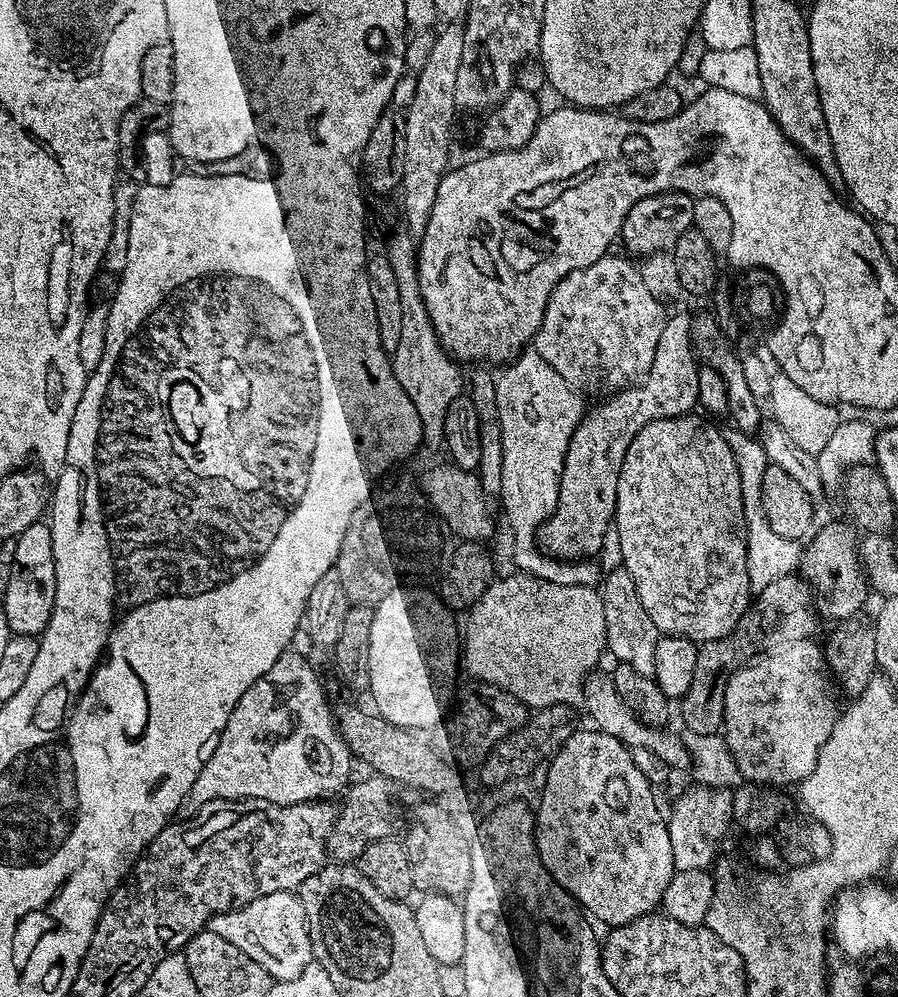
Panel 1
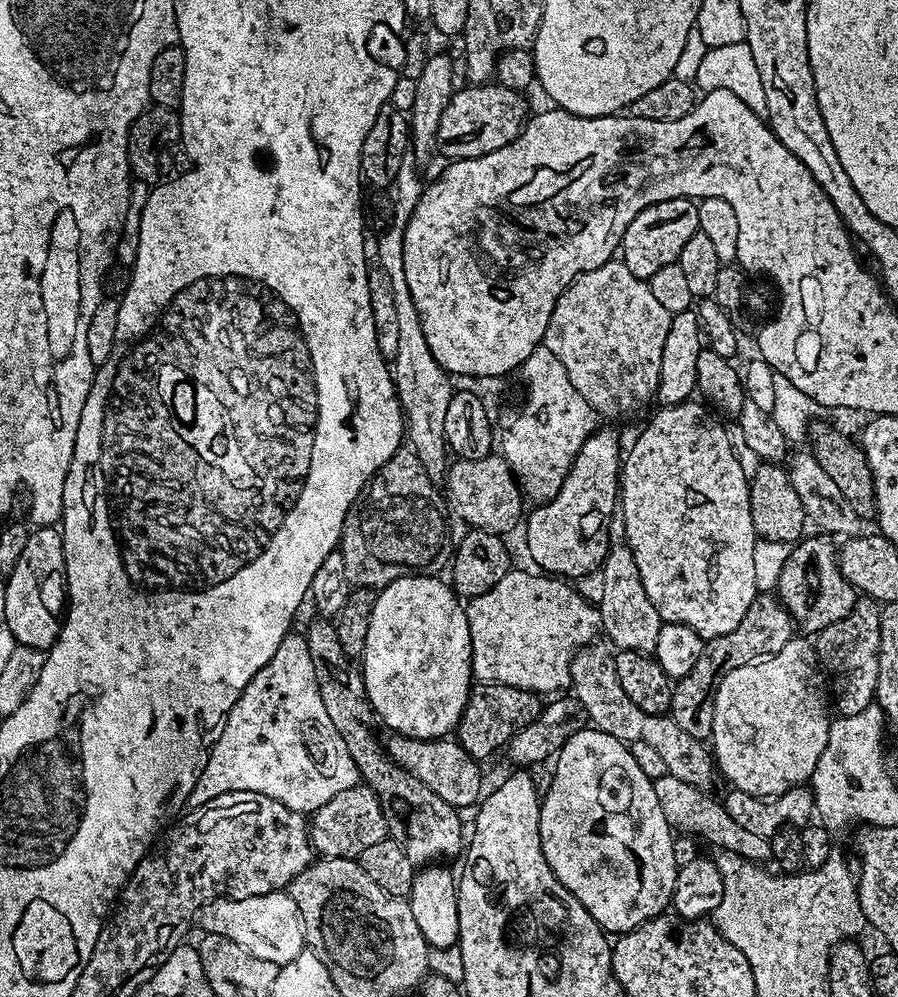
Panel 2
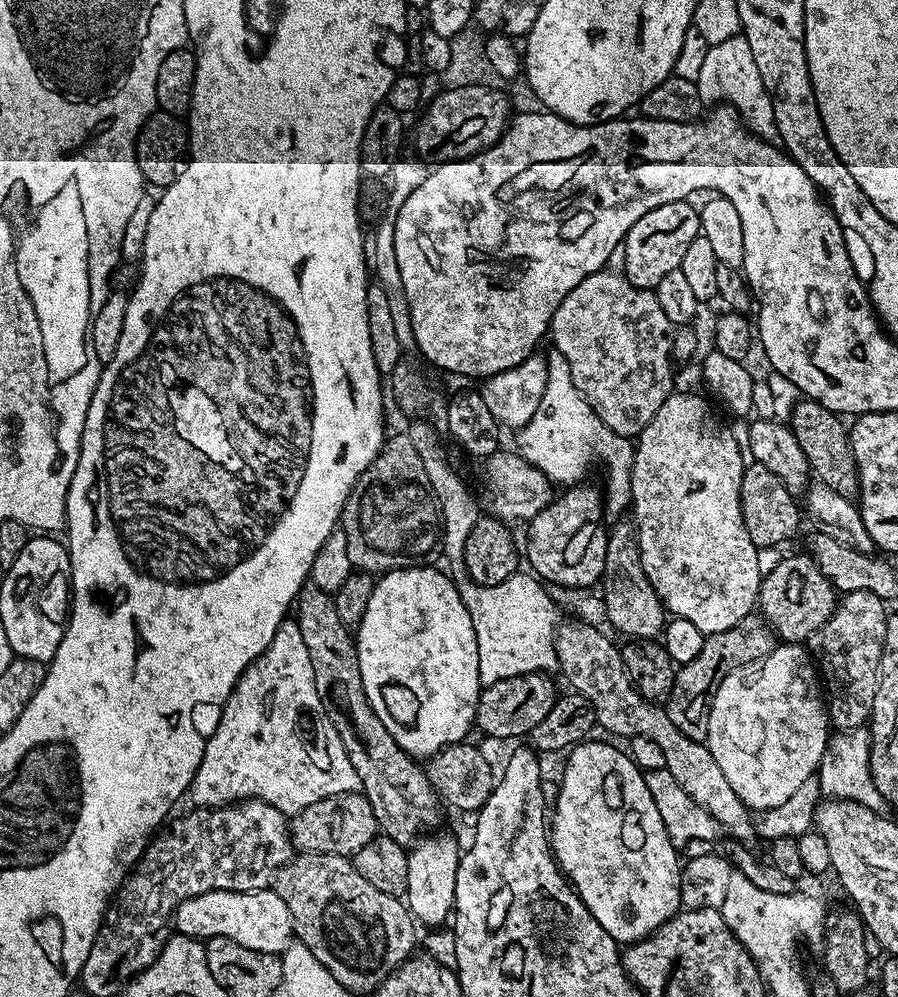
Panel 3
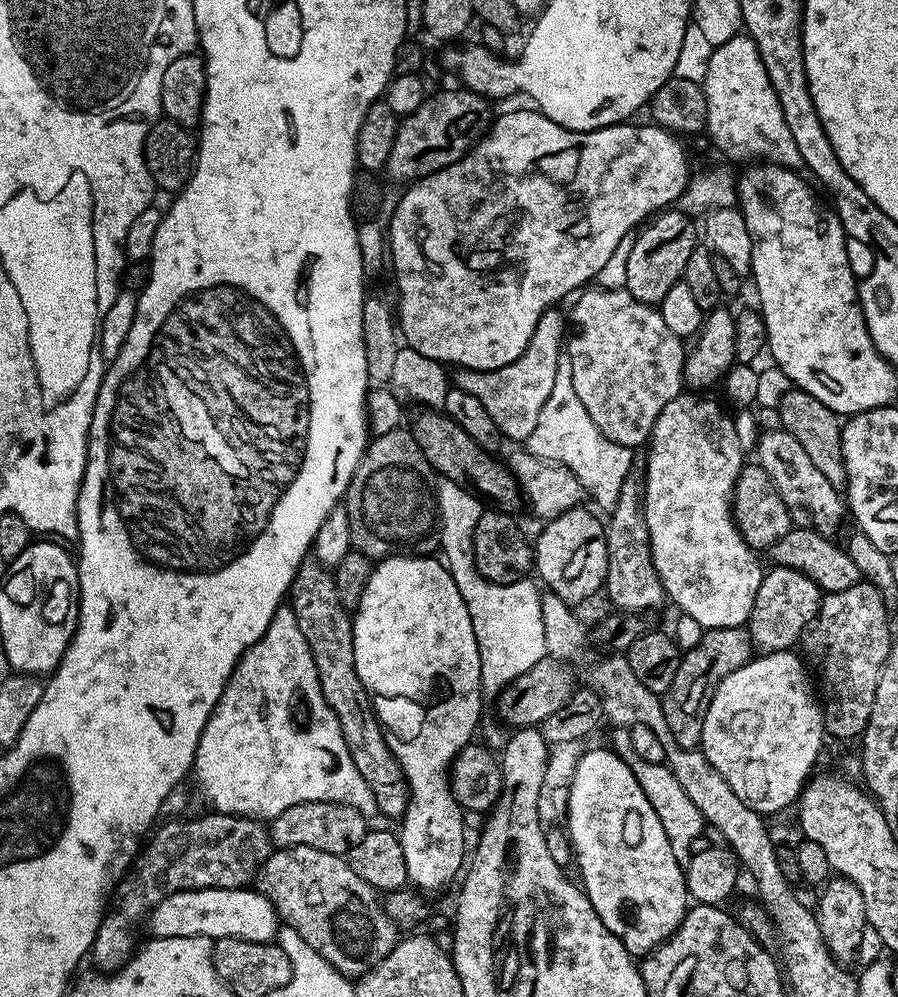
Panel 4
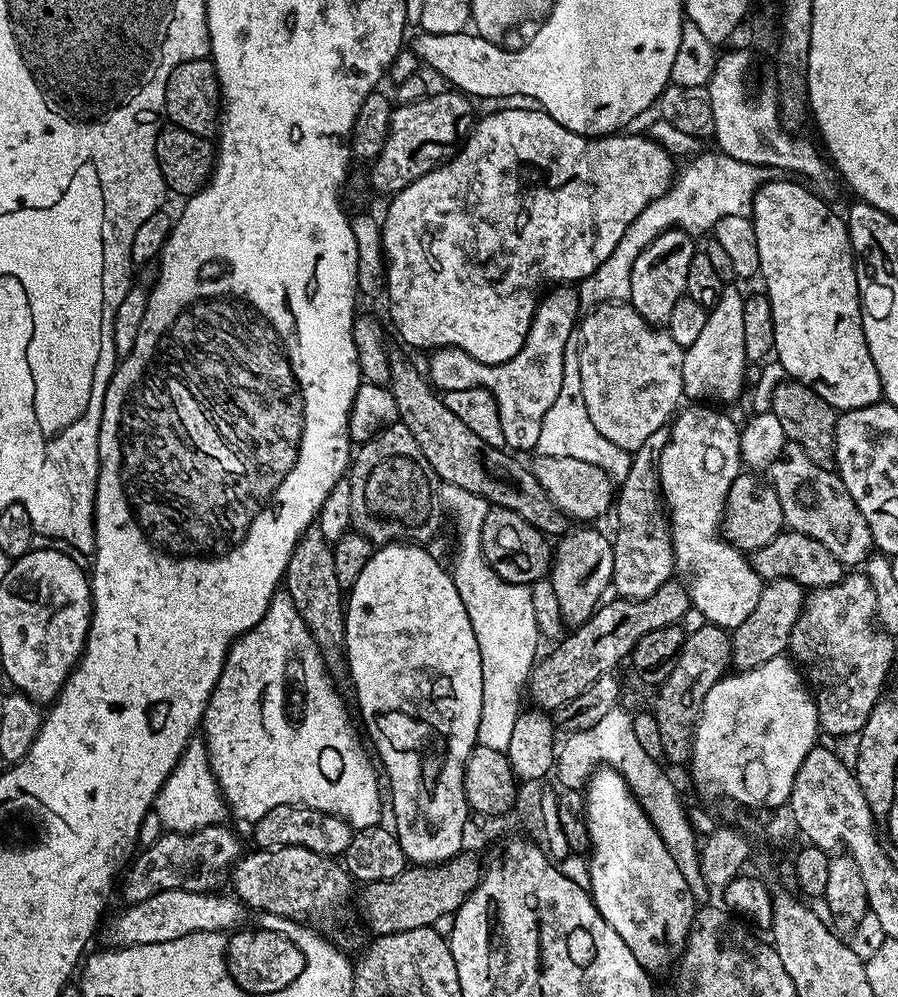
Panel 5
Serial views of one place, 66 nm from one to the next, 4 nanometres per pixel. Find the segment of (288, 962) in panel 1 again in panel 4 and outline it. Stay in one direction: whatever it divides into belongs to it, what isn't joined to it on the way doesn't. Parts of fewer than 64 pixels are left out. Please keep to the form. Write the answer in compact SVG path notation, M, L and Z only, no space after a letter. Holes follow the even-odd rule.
M251 887L242 888L195 888L185 892L175 892L158 906L154 906L146 917L146 928L152 931L153 937L162 940L195 940L197 938L207 938L213 942L222 938L242 938L250 942L262 942L267 944L275 941L278 936L278 917L274 906L269 902L259 890Z

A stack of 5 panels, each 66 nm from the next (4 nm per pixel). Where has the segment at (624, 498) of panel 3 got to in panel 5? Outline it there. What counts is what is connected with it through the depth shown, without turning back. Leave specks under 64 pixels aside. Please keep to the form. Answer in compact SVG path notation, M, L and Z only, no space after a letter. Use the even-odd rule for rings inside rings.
M568 347L564 355L562 390L558 390L554 406L550 406L550 410L546 410L542 417L542 430L538 433L535 451L542 456L579 458L582 462L590 462L590 466L598 466L616 482L626 478L632 465L629 449L614 446L610 438L602 438L602 434L598 434L598 426L590 422L586 398L582 398L582 376L578 370L578 351L575 347Z

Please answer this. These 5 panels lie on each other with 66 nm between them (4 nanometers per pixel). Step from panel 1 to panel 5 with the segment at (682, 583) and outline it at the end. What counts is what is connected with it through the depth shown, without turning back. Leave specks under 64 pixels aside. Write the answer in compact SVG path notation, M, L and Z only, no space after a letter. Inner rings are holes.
M692 402L689 408L681 407L675 413L670 424L668 441L660 451L658 471L660 473L660 495L666 509L666 519L670 525L672 537L672 558L675 571L688 592L691 607L702 610L705 621L717 624L725 630L737 628L754 611L758 602L758 594L762 587L760 575L752 569L752 561L745 553L729 544L720 530L720 519L724 517L726 494L734 482L734 478L742 471L740 459L740 431L719 407L705 406L700 402Z

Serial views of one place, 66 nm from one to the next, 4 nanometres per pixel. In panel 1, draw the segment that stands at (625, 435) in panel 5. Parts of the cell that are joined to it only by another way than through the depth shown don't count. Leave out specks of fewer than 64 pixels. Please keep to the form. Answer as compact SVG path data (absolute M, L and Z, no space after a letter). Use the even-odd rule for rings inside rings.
M609 254L582 270L566 274L566 278L554 286L542 326L534 337L534 350L546 358L562 378L566 378L571 388L585 397L604 398L621 392L623 388L631 388L644 379L650 366L654 366L654 354L658 354L658 338L662 338L665 319L665 305L646 290L639 267L620 256Z

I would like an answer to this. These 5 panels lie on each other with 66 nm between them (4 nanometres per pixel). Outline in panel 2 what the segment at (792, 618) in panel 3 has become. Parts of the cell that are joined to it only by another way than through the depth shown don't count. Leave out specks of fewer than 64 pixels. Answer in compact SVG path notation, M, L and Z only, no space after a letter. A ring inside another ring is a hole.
M805 535L789 551L786 566L782 566L774 589L781 604L791 614L795 627L804 634L821 632L826 626L846 618L858 599L856 589L842 578L842 570L836 561L837 545L827 535L815 535Z

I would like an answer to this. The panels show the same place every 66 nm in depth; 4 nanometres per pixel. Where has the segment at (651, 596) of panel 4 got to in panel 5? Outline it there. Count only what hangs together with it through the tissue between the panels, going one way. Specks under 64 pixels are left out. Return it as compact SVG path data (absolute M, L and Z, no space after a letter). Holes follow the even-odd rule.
M661 430L650 434L641 448L631 453L632 465L626 474L626 478L619 481L618 491L614 496L614 516L616 512L616 536L611 537L612 549L614 550L614 574L612 575L611 587L616 588L615 595L626 600L641 600L650 598L658 586L662 586L667 580L673 579L674 561L672 558L672 537L670 525L662 511L662 497L660 495L660 473L658 461L660 451L666 446L668 432Z

